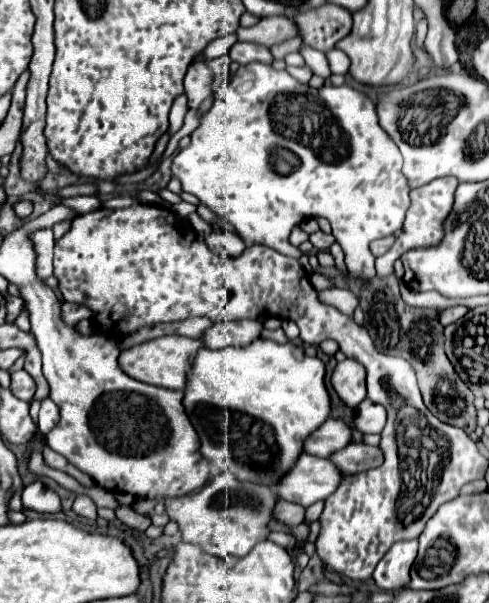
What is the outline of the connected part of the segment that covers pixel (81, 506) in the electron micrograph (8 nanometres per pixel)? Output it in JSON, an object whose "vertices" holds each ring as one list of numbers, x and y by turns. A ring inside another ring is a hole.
{"vertices":[[78,496,78,498,74,500,74,504,72,504,72,510,74,510,78,516,88,518,88,520,96,520,96,518,98,518,98,516,96,516,96,506,94,506,94,502,92,502,88,496]]}

